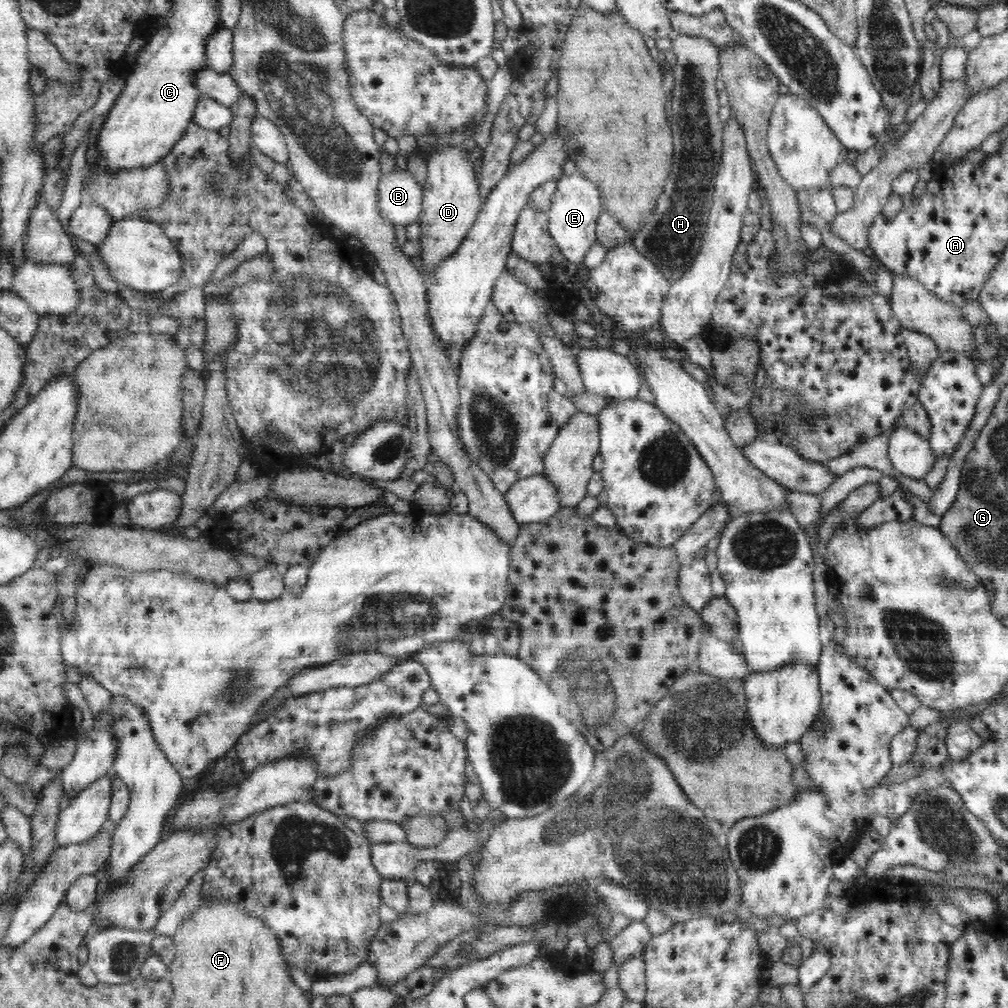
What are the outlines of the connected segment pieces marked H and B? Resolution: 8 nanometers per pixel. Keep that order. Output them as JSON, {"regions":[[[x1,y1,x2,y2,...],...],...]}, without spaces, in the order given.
{"regions":[[[674,34,671,49,677,56,673,68,672,119,669,122,673,137,671,172,652,215,631,241,670,283,690,268,700,252,721,163,724,126,719,118,721,106,716,89,716,80,721,72,720,50,709,38,682,34]],[[406,164,382,176,378,185,377,207,384,220,406,227,422,214,423,189,410,175]]]}

